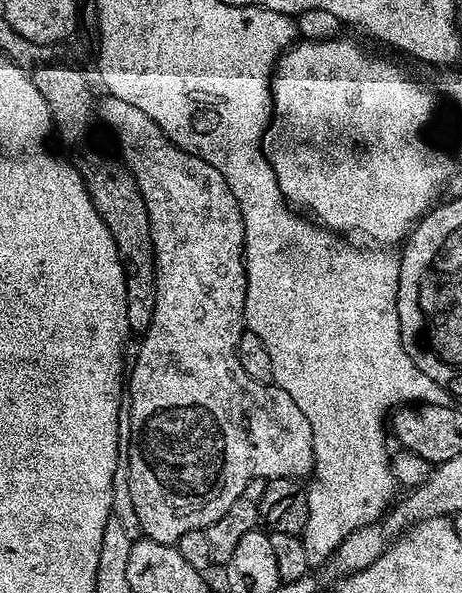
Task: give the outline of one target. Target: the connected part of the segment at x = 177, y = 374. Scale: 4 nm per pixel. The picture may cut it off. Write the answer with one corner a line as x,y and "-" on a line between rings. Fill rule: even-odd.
103,95
97,101
97,117
103,120
111,128
113,136
119,140
121,160
126,165
127,170
133,175
137,187
141,191
141,199
145,199
145,207
149,211
149,227
151,228
151,238
155,248
155,294
157,303
153,307
153,319
149,323
147,332
142,334
139,345
139,354
135,357
135,366
130,366
129,376
125,381
125,393
129,398
126,406
126,416
131,416
131,442
126,442
125,451
125,473
127,469
127,493
131,499
131,507
135,511
135,521
139,524
139,529
144,538
157,543
175,545
181,535
186,535
188,531
198,529
207,530
229,507
233,507
233,502
237,500
237,495
245,491
245,487
253,479
270,479
272,477
289,477
292,479
303,479
314,470
315,456
313,455
313,427
309,419
305,419
305,414
289,395
282,393
274,384
262,385
249,375
245,375
245,367
237,359
237,343
241,335
245,332
245,322
243,319
243,308
245,307
245,291
247,290
247,263
243,259
243,244
245,243
245,227
241,219
241,207
229,191
229,183
225,183
225,175
217,171
205,159
201,159
192,153
186,153
183,149
178,149
145,115
145,111
140,111
138,107
132,107
130,103
125,103
125,99
117,99
110,95

